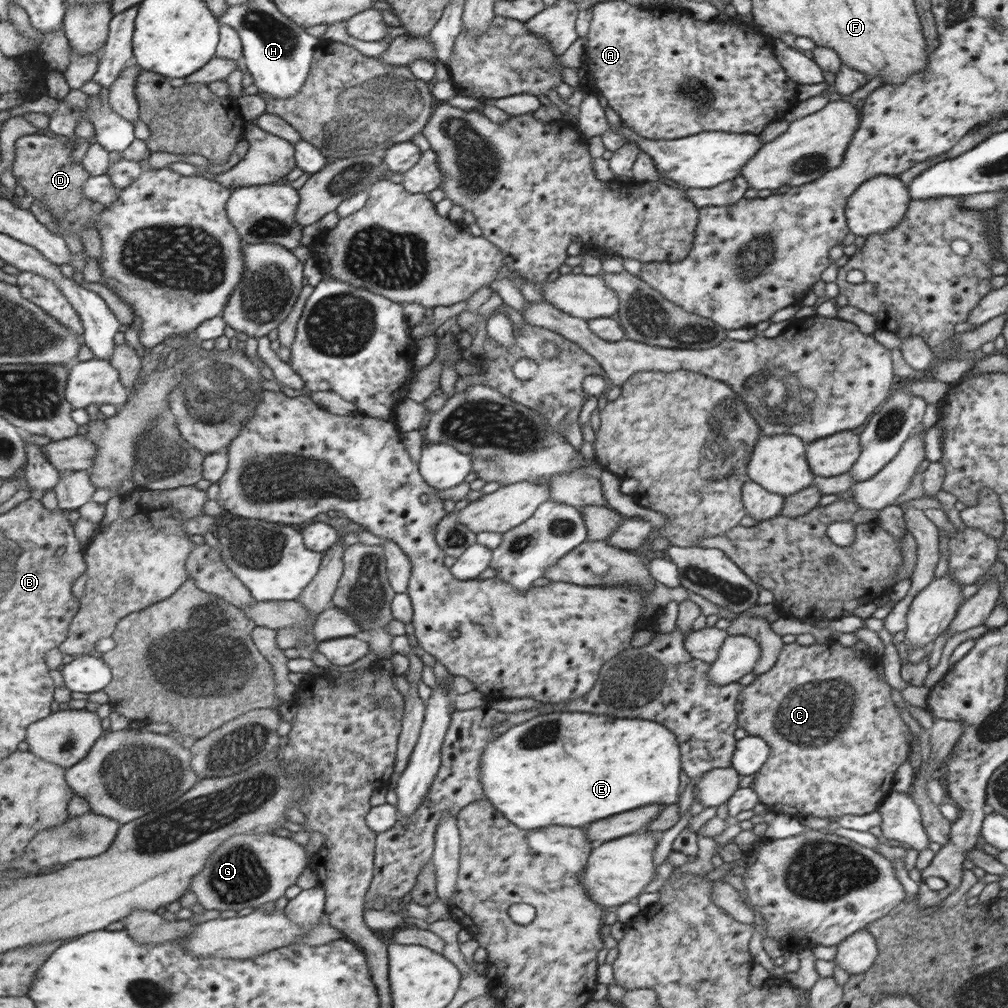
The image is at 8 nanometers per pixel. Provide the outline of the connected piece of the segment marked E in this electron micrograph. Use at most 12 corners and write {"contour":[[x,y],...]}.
{"contour":[[535,716],[485,744],[483,798],[519,828],[677,804],[651,720]]}

